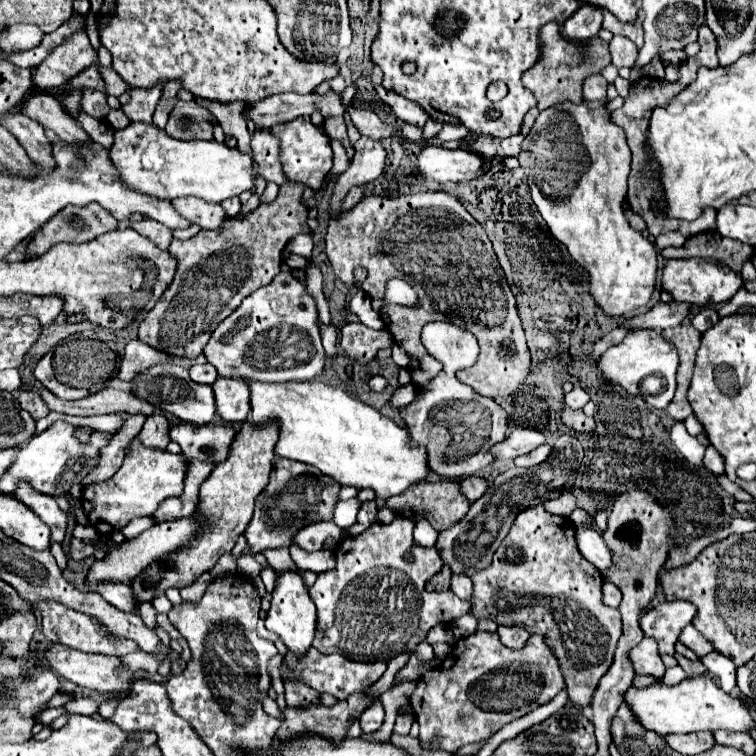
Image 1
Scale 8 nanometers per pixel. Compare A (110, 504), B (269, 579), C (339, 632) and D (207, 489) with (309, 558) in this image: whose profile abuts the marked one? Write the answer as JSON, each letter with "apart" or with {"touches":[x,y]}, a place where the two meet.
{"A":"apart","B":"apart","C":{"touches":[334,563]},"D":"apart"}

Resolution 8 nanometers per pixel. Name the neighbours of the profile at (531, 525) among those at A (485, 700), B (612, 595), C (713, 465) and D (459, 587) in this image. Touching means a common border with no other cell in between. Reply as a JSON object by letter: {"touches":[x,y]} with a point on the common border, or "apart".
{"A":{"touches":[554,654]},"B":{"touches":[602,597]},"C":"apart","D":{"touches":[472,589]}}

